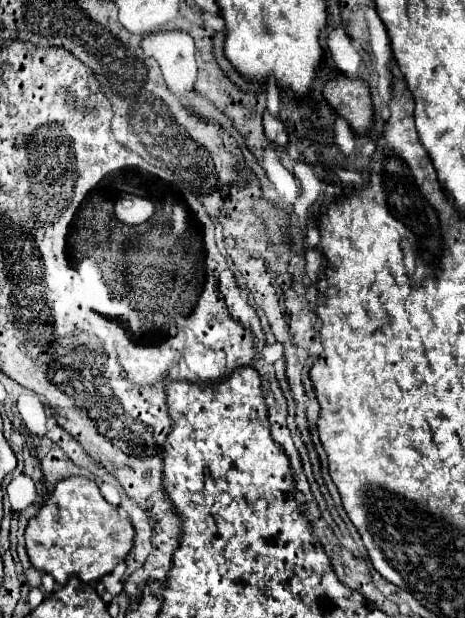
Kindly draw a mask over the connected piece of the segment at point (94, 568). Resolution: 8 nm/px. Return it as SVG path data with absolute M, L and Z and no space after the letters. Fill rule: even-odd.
M67 477L59 481L25 529L29 561L35 569L53 575L61 585L67 583L71 575L77 575L85 583L97 583L127 557L133 547L133 537L135 529L131 521L103 499L97 483L87 477Z

